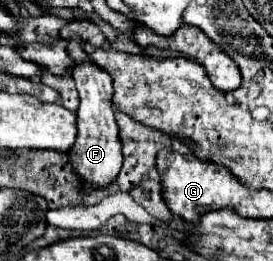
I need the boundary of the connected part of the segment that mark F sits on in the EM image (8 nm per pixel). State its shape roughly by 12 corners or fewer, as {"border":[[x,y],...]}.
{"border":[[64,38],[80,94],[70,162],[82,190],[122,168],[112,78]]}

